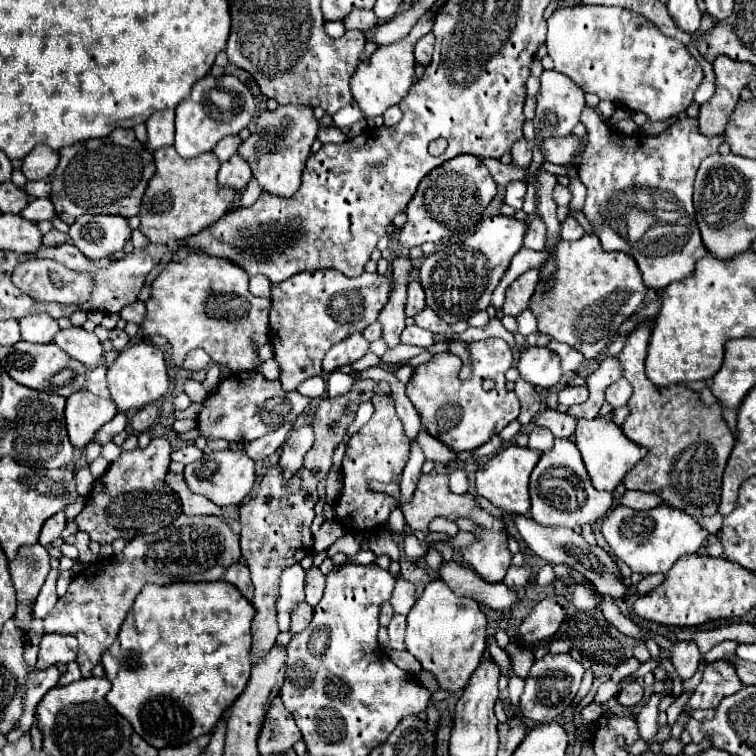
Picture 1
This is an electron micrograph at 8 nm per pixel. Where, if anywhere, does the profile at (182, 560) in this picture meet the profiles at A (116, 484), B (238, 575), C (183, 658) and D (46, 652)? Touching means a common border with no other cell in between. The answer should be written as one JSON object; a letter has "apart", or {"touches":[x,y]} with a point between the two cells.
{"A":{"touches":[156,530]},"B":{"touches":[227,569]},"C":{"touches":[139,593]},"D":{"touches":[67,634]}}

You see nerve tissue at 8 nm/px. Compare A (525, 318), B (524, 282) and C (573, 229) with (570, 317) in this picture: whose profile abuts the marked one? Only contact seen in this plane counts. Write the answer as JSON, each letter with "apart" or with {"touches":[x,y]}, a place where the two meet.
{"A":{"touches":[535,317]},"B":{"touches":[531,298]},"C":{"touches":[572,240]}}

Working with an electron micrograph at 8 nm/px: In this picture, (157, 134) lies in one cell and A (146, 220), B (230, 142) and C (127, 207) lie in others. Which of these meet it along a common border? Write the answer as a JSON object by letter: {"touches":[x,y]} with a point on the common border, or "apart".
{"A":{"touches":[162,146]},"B":"apart","C":{"touches":[148,148]}}

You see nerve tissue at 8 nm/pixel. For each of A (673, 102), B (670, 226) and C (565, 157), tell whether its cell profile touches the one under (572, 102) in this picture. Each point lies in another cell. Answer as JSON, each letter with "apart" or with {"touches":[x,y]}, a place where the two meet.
{"A":{"touches":[570,78]},"B":{"touches":[581,113]},"C":{"touches":[554,137]}}

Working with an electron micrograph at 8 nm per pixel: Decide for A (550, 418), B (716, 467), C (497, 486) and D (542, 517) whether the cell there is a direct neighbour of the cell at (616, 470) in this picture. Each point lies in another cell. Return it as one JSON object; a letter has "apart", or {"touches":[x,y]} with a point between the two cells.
{"A":{"touches":[576,425]},"B":{"touches":[637,444]},"C":"apart","D":{"touches":[587,472]}}

